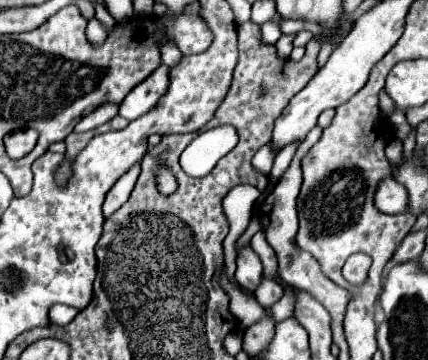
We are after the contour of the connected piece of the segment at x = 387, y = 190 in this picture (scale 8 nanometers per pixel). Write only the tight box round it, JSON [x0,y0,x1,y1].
[376,178,408,214]

